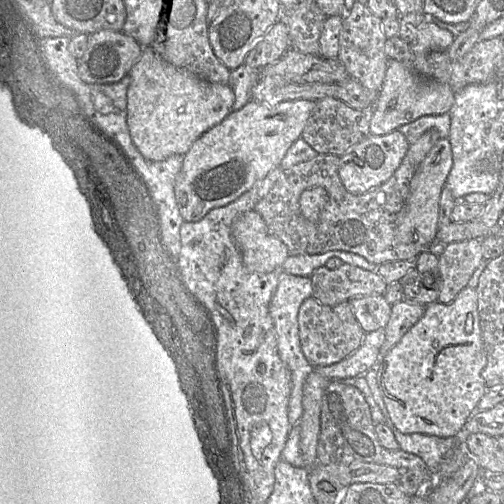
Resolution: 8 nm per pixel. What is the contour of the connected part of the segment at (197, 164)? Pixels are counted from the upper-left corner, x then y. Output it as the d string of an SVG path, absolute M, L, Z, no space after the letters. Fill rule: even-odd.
M250 100L243 108L232 111L221 123L199 137L184 155L175 183L176 201L184 221L197 222L212 209L235 201L279 167L287 151L301 137L315 103L312 100L295 100L268 105Z

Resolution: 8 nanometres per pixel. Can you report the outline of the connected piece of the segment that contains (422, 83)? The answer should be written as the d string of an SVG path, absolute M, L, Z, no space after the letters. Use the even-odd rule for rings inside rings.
M389 59L382 88L372 108L370 135L386 135L422 116L448 113L454 103L454 94L448 84L424 79L408 63Z

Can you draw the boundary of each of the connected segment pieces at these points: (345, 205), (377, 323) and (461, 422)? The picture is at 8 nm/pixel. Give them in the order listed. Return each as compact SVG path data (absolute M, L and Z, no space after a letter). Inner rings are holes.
M436 129L426 131L409 145L399 167L386 182L361 195L353 195L343 186L339 177L339 156L318 154L309 161L282 171L278 181L256 204L254 211L262 216L269 232L286 245L290 255L347 251L362 256L376 266L393 261L416 260L422 251L428 250L429 245L399 242L395 235L396 219L406 203L413 175L439 139ZM312 187L324 188L329 197L316 223L304 218L299 208L302 192Z
M384 295L360 296L350 301L353 313L365 333L384 329L391 315L391 305Z
M464 288L449 304L434 302L427 305L419 321L376 366L378 385L391 421L403 434L420 433L439 438L456 436L477 410L478 402L488 389L481 376L486 364L476 288Z

